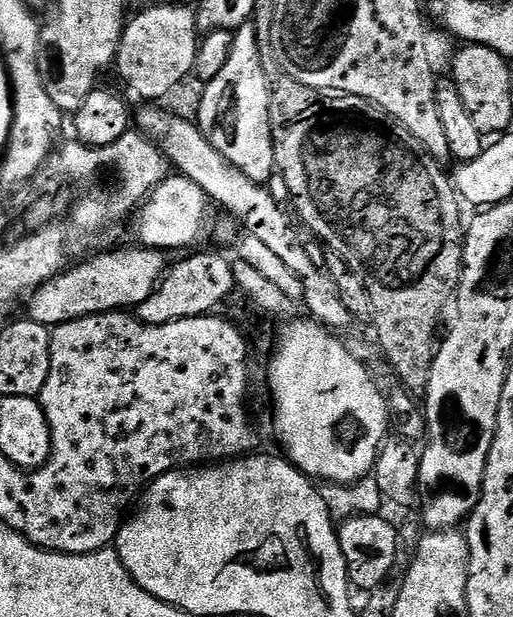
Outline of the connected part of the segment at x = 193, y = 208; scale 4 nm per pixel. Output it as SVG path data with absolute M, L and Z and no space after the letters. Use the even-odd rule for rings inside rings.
M169 175L144 200L131 222L132 229L140 236L141 246L161 251L184 249L199 239L208 217L208 207L210 200L197 183L181 175Z

